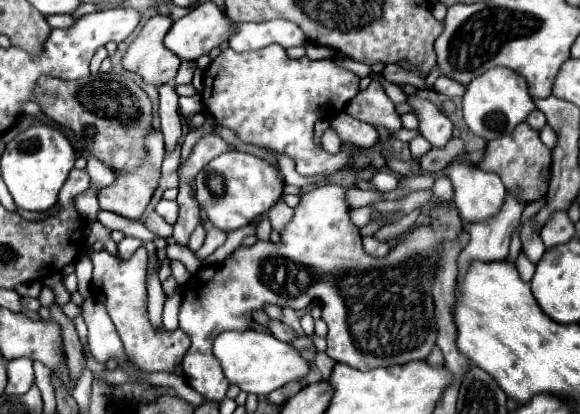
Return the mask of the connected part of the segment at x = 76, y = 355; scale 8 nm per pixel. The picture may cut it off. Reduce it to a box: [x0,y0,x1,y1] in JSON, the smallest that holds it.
[50,304,84,384]

